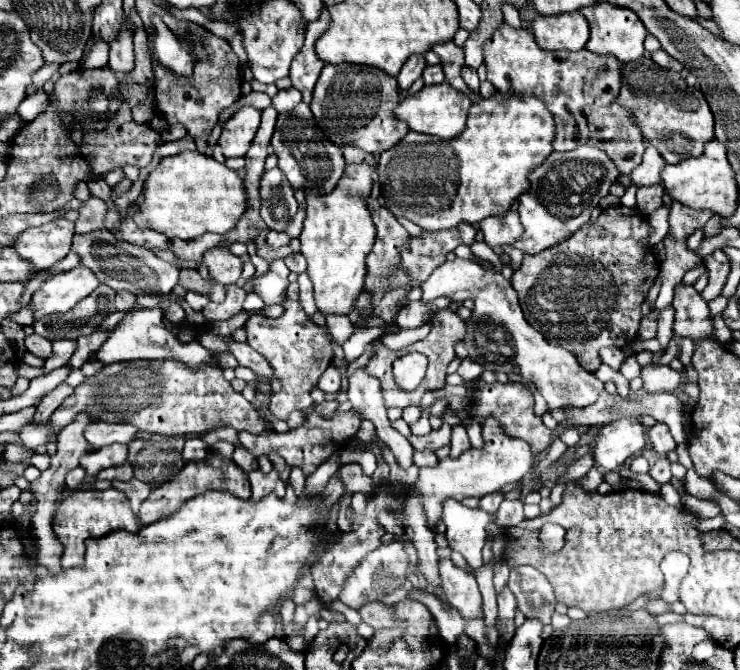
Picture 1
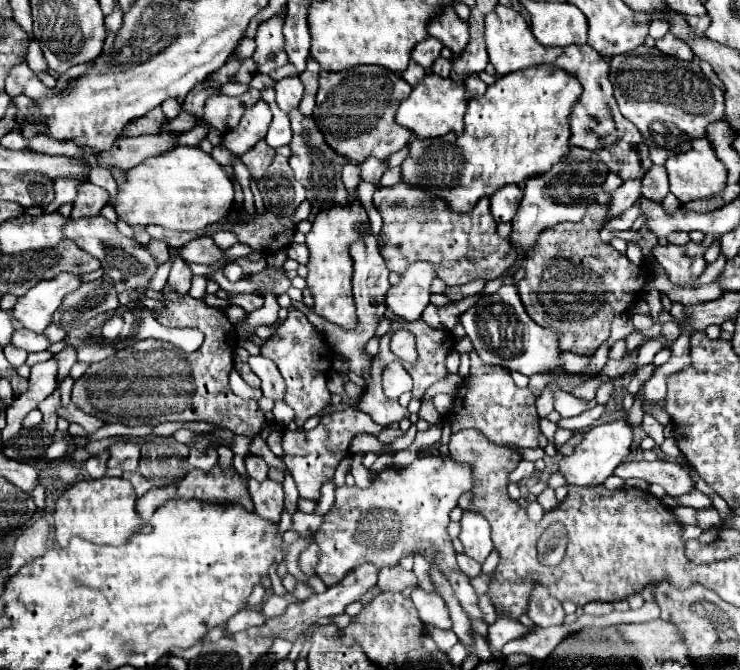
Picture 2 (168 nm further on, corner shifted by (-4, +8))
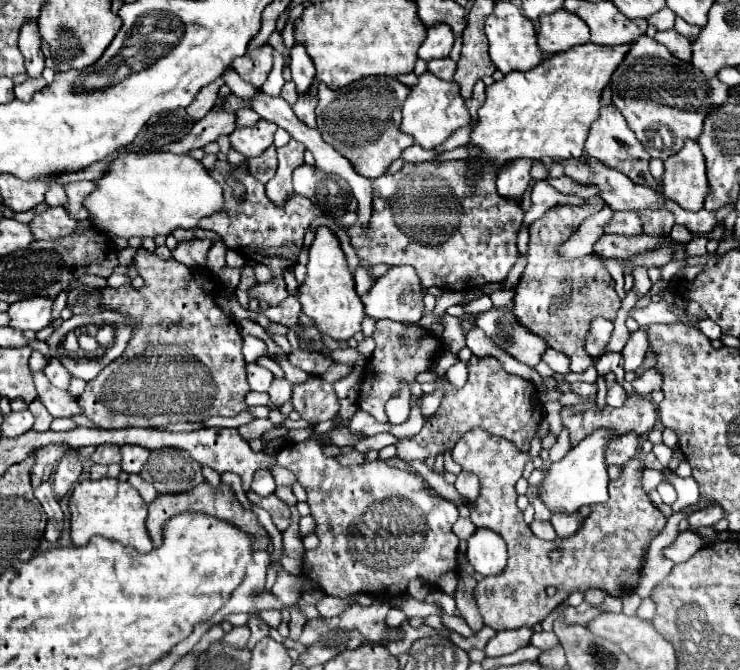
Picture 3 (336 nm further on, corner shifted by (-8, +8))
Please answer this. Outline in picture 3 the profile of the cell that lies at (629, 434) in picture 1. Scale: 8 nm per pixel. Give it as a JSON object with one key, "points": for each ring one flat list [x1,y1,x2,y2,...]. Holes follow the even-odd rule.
{"points":[[599,428,591,436,587,436,581,444,571,448,571,452,551,464,547,470,547,476,541,482,541,492,539,498,543,504,551,510,561,510,561,512,577,512,581,506,591,506,597,502,607,502,607,484,609,484,609,474,607,474,607,462,605,462,605,450,611,442,617,440,617,434]]}

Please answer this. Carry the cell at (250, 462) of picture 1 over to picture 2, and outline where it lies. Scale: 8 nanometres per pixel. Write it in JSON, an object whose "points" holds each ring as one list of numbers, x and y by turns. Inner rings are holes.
{"points":[[247,456,245,458,245,468,247,468,249,478,255,478,257,482,263,482,267,478,267,472,269,472,269,466,259,456]]}

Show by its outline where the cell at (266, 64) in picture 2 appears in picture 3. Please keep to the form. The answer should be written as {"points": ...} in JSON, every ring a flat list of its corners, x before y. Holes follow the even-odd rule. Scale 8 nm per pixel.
{"points":[[269,44,249,52,249,58,235,58,231,64,237,74,241,74,243,80,253,84,255,88,261,88,261,84,267,80,271,68,273,68,273,48]]}

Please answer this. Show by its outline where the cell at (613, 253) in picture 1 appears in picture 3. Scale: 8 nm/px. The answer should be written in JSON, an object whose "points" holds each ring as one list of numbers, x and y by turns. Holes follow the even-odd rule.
{"points":[[585,204,585,206,559,206,559,208,549,210,543,218,539,218,537,222,531,224,531,228,529,228,531,238,529,238,527,268,521,274,521,280,519,280,517,288,515,288,515,300,513,300,513,312,515,312,517,320,525,328,529,328,533,334,545,338,551,348,567,354,571,358,571,370,573,372,585,372,593,364,593,358,587,356,587,352,585,352,585,338,587,338,587,332,591,328,591,318,601,316,601,318,615,320,617,310,621,306,621,300,619,300,619,296,615,292,615,282,613,282,611,274,607,272,605,258,601,258,599,254,591,254,591,256,585,256,585,258,563,260,561,254,559,254,561,244,593,212,595,210,593,210,591,204]]}

